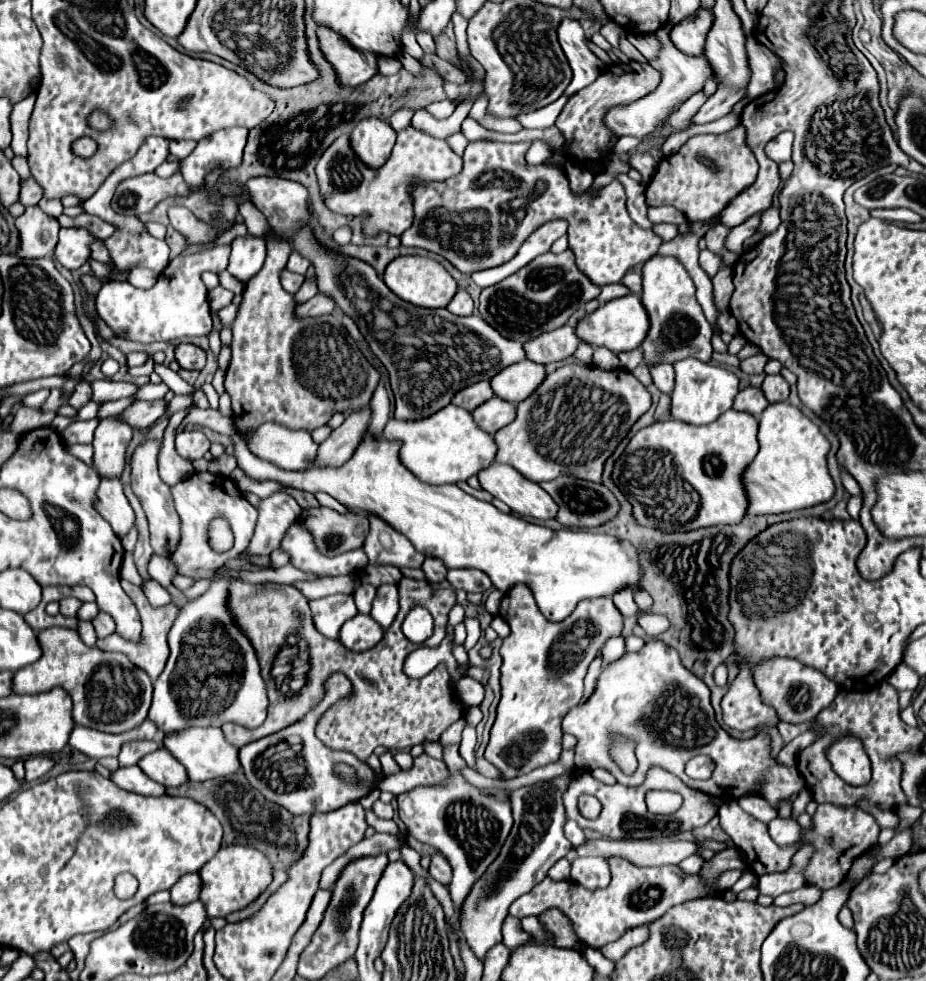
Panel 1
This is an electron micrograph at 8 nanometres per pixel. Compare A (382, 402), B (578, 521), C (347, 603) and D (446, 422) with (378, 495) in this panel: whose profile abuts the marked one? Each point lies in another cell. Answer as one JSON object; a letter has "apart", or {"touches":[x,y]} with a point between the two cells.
{"A":{"touches":[374,436]},"B":{"touches":[577,529]},"C":"apart","D":{"touches":[410,470]}}

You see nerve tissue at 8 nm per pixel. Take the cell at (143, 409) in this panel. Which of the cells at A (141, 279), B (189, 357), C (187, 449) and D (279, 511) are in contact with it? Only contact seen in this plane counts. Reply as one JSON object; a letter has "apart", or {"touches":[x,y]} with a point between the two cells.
{"A":"apart","B":"apart","C":"apart","D":"apart"}

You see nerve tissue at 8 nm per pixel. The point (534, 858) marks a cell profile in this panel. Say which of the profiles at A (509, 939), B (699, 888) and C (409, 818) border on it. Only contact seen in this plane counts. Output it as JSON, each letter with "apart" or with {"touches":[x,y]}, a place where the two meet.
{"A":{"touches":[501,928]},"B":{"touches":[524,893]},"C":{"touches":[496,856]}}

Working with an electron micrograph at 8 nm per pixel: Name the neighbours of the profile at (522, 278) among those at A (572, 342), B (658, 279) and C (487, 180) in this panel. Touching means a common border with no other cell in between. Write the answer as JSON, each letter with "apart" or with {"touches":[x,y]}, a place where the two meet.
{"A":{"touches":[545,331]},"B":"apart","C":{"touches":[580,271]}}

